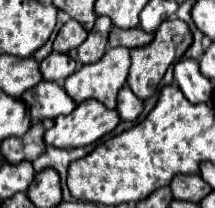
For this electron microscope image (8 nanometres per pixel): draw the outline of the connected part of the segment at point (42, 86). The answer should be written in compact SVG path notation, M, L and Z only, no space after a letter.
M41 80L35 88L27 90L21 100L29 104L31 120L41 122L45 118L57 118L61 114L69 114L75 110L73 98L67 96L59 82Z

